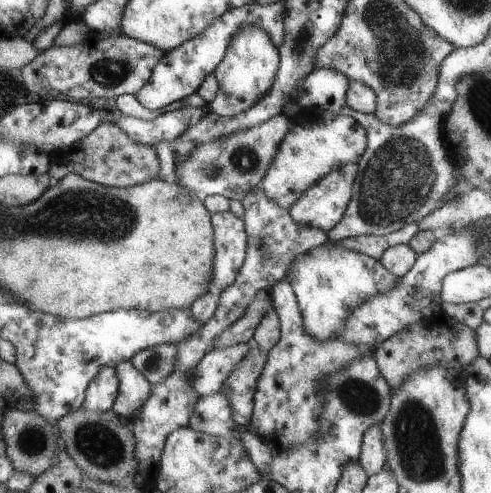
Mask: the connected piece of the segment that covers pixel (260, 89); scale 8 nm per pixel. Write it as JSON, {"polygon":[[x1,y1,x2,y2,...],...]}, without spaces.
{"polygon":[[244,25,229,43,225,58,214,72,220,87,215,98,207,104,209,110,221,118,232,117,250,109,266,96,277,76,280,65,280,52,271,42,269,35,255,25]]}

